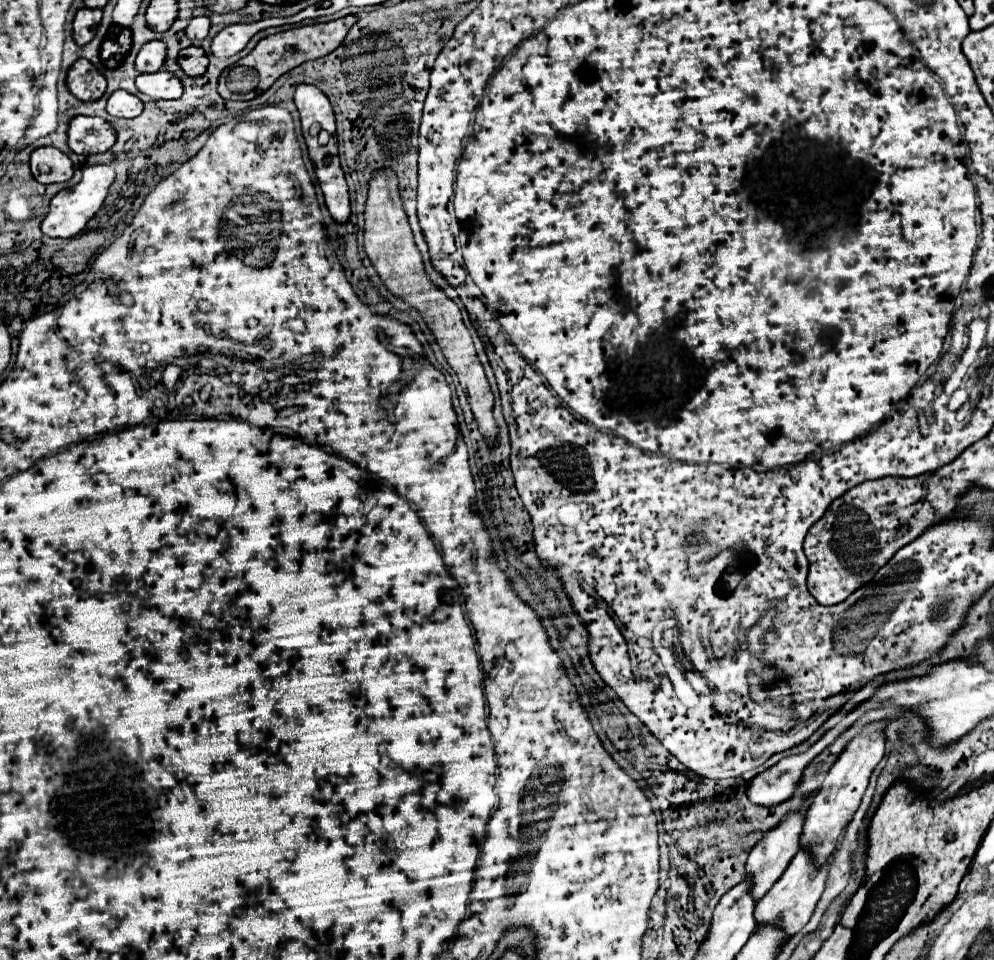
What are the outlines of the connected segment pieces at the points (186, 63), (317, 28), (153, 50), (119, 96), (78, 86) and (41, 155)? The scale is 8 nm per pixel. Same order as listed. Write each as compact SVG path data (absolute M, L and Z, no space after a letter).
M189 46L189 48L181 50L179 64L187 76L201 76L201 74L205 74L205 70L209 66L209 58L207 58L203 48Z
M357 14L327 22L327 24L311 24L311 26L301 26L301 28L291 28L287 32L279 32L273 36L263 38L249 56L245 56L243 60L239 60L241 66L249 66L253 70L259 72L259 92L265 92L279 76L283 76L285 72L297 68L299 64L307 62L307 60L317 60L321 56L331 54L335 48L341 46L341 42L345 40L349 28L357 22Z
M151 40L141 48L137 62L135 62L135 68L137 68L137 72L157 72L163 66L165 58L167 58L165 42Z
M115 90L107 100L107 112L119 118L135 118L143 112L143 102L127 90Z
M81 58L71 66L67 74L67 86L79 100L99 100L107 88L107 82L89 60Z
M45 146L45 148L37 148L31 154L31 170L33 170L33 178L41 184L67 182L73 176L73 162L61 150L53 146Z

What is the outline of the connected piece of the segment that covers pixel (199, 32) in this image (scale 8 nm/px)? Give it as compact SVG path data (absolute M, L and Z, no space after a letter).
M199 16L199 18L193 18L191 24L187 26L187 36L195 42L203 40L207 34L209 34L209 28L211 28L211 20L207 16Z

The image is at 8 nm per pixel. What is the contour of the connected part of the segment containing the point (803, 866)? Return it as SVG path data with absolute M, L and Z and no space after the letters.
M799 850L797 856L787 866L787 870L783 872L783 876L775 882L775 886L757 902L757 908L755 908L757 926L777 926L777 928L781 928L785 932L785 942L791 936L795 936L809 922L809 918L815 910L815 904L819 902L821 892L825 888L827 872L829 872L829 866L817 868L813 864L813 858L809 856L809 852Z

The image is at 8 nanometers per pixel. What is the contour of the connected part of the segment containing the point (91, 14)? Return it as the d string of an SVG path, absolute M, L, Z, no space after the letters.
M81 8L73 20L73 38L77 44L87 44L93 40L95 32L97 32L97 26L101 22L101 16L103 16L103 10L95 8Z

